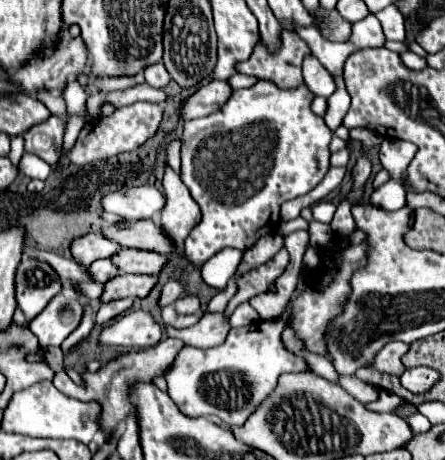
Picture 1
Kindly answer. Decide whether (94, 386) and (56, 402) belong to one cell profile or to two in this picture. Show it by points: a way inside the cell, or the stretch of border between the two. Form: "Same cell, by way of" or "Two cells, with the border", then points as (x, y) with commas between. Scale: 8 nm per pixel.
Two cells, with the border (52, 381), (55, 388), (60, 390), (65, 396), (85, 402), (97, 401), (98, 405), (102, 406), (100, 419), (101, 434)

